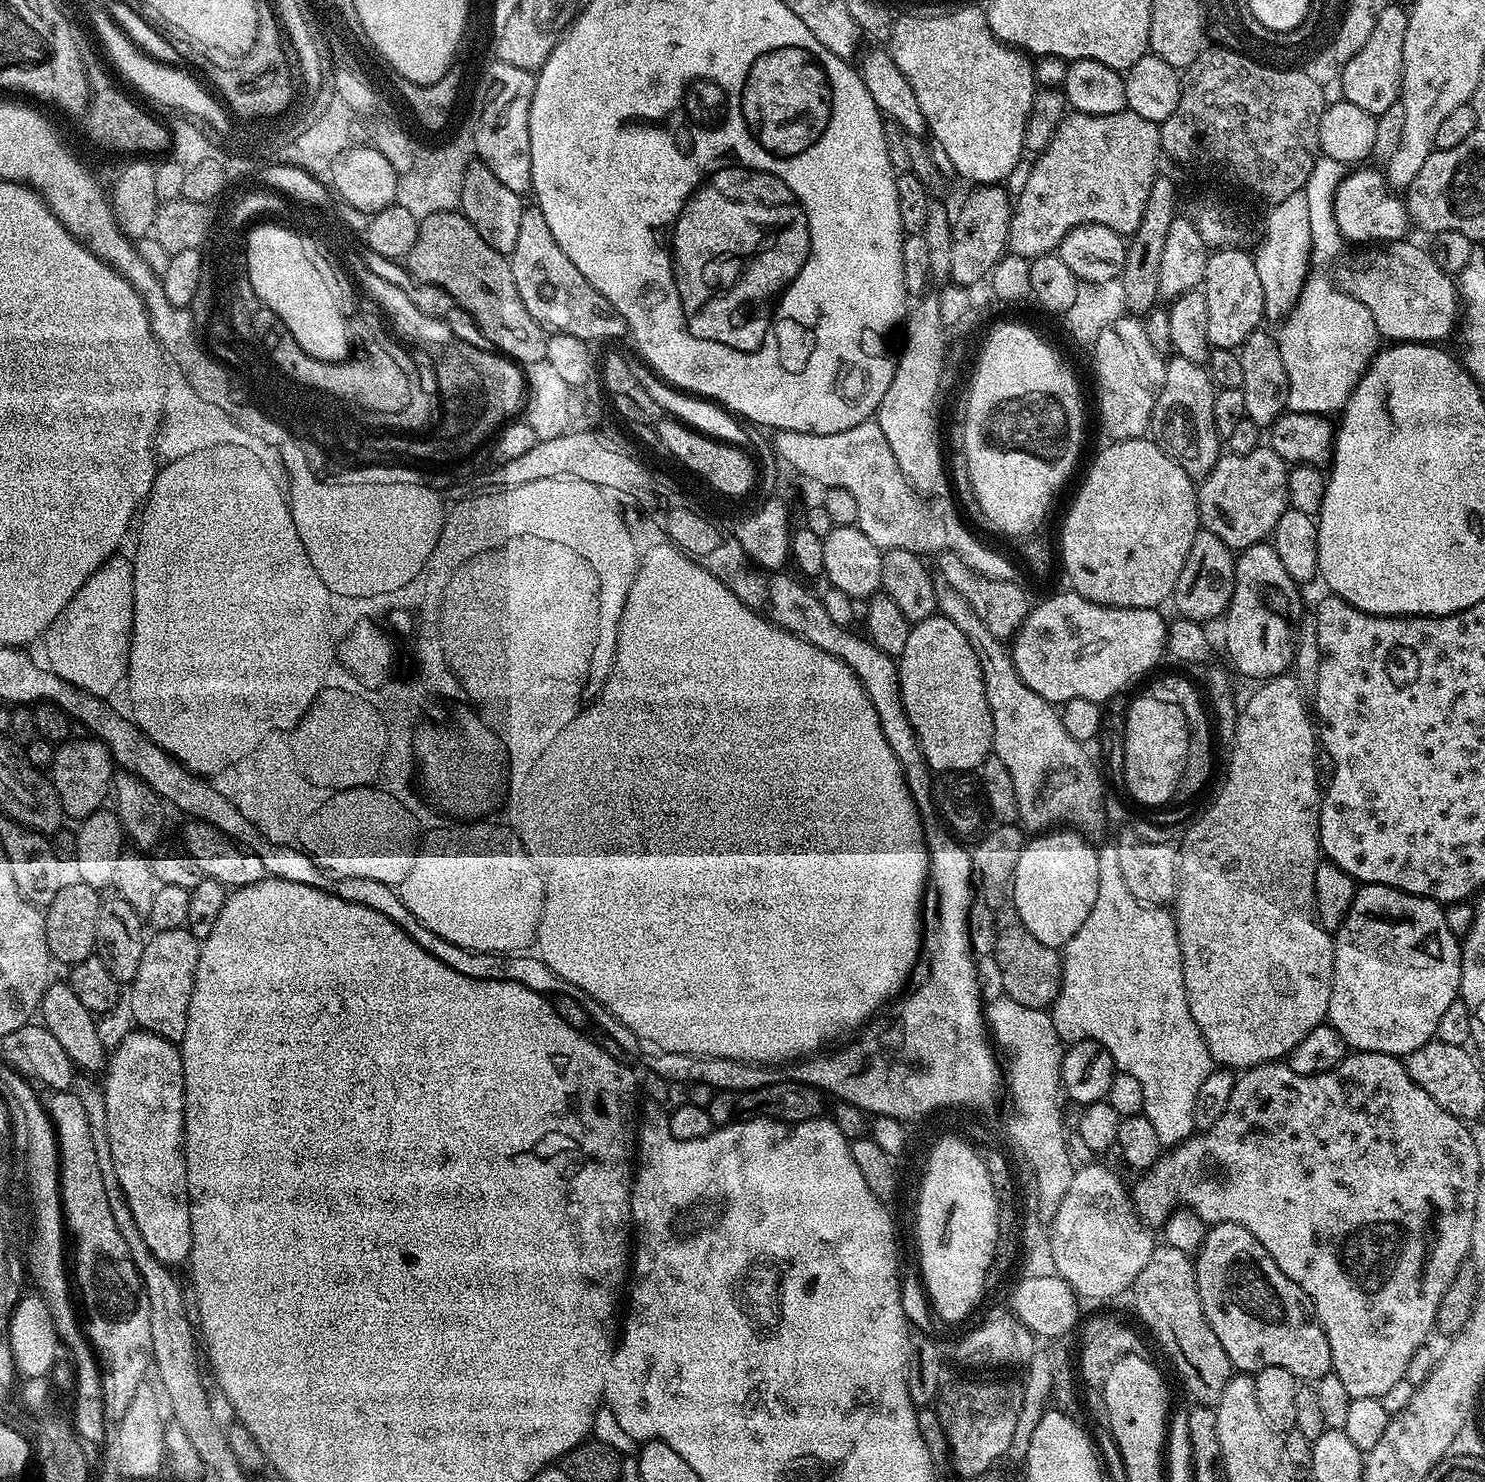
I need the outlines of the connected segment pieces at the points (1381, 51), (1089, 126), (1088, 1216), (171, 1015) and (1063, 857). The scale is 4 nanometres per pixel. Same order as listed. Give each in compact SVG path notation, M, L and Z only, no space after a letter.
M1389 2L1386 10L1378 17L1378 26L1374 26L1374 34L1366 38L1366 46L1354 54L1354 58L1343 61L1340 72L1340 88L1343 99L1354 106L1366 110L1371 116L1378 117L1382 110L1390 110L1400 99L1400 83L1402 82L1402 42L1406 38L1407 11L1399 8L1396 2Z
M1125 110L1118 114L1082 114L1081 112L1072 112L1065 115L1063 122L1060 123L1058 130L1054 134L1054 138L1046 146L1046 150L1035 157L1032 169L1030 170L1030 178L1026 181L1026 187L1023 188L1020 195L1015 197L1012 209L1012 221L1010 222L1010 230L1008 231L1007 251L1011 255L1021 256L1030 262L1037 260L1040 256L1053 255L1057 251L1057 248L1060 247L1062 240L1076 227L1081 227L1084 224L1106 226L1123 238L1132 237L1142 222L1142 210L1146 206L1146 198L1150 198L1150 186L1156 181L1158 175L1156 163L1159 162L1160 158L1162 159L1160 126L1154 122L1150 122L1146 118L1142 118L1142 114L1134 114Z
M1103 1163L1097 1168L1080 1172L1072 1184L1068 1199L1063 1199L1051 1223L1048 1233L1047 1251L1052 1251L1052 1264L1055 1275L1061 1276L1070 1285L1077 1297L1089 1296L1092 1300L1120 1298L1131 1289L1132 1284L1142 1274L1142 1266L1150 1262L1154 1247L1153 1229L1145 1225L1132 1207L1129 1189Z
M187 927L162 930L147 937L142 962L138 962L138 974L134 974L130 982L132 993L126 996L137 1029L153 1032L173 1042L180 1041L186 1034L186 1018L190 994L194 990L194 974L198 970L200 946L201 941L196 940Z
M1048 830L1033 835L1025 843L1014 870L1011 907L1016 909L1018 918L1022 918L1022 926L1026 926L1038 942L1057 950L1063 949L1070 938L1082 930L1082 922L1086 922L1090 910L1094 910L1094 898L1098 898L1098 852L1083 839L1087 840L1076 830Z

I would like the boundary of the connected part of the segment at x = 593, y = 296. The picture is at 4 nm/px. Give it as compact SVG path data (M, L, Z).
M535 204L527 205L524 209L517 245L509 256L509 264L514 284L526 310L544 328L545 333L570 334L589 344L596 344L598 340L627 337L629 331L625 319L618 314L612 303L586 282L578 266L574 266L570 258L566 258L566 254L550 234L550 226L547 225L546 218L542 218L542 210Z

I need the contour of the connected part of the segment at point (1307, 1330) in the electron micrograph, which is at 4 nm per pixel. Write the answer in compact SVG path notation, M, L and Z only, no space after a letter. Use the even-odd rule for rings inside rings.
M1234 1222L1211 1225L1199 1252L1194 1256L1194 1263L1196 1285L1206 1322L1210 1330L1214 1330L1214 1338L1222 1342L1222 1350L1226 1350L1237 1373L1255 1374L1266 1366L1282 1366L1282 1370L1290 1370L1290 1374L1294 1374L1297 1381L1315 1382L1332 1371L1330 1342L1310 1298L1298 1282L1286 1278L1286 1274L1278 1270L1278 1262L1270 1258L1262 1242L1258 1242L1258 1238L1250 1234L1250 1230Z

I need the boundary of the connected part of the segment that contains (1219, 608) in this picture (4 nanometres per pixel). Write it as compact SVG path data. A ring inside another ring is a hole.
M1203 530L1197 532L1194 546L1190 546L1190 554L1186 554L1186 566L1182 566L1182 574L1178 574L1178 582L1174 593L1176 608L1185 620L1209 622L1215 616L1223 617L1228 611L1228 603L1234 594L1234 578L1236 577L1236 556L1233 549L1218 538L1218 534L1210 534Z

